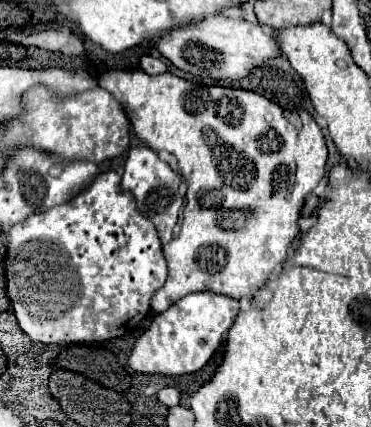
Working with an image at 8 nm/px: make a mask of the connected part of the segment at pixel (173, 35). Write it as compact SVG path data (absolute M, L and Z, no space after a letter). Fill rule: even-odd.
M208 17L202 23L172 29L162 39L156 39L154 45L158 51L178 69L190 71L200 77L212 79L244 79L252 73L252 65L264 65L280 57L280 43L272 33L260 25L250 25L244 19L230 17Z

